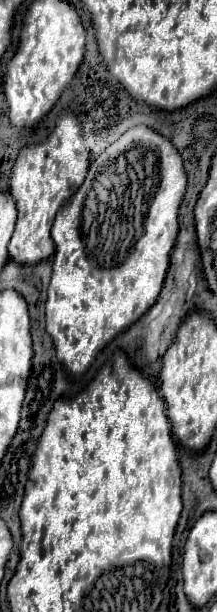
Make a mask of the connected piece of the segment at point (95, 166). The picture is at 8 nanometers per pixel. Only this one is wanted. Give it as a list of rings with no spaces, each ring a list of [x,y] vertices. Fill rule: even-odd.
[[[138,125],[138,127],[128,129],[118,141],[114,141],[104,153],[100,153],[90,163],[90,169],[86,173],[84,183],[78,187],[78,191],[58,211],[58,215],[54,219],[54,225],[52,225],[52,239],[54,239],[56,251],[52,255],[52,277],[50,277],[48,299],[46,299],[46,331],[54,339],[58,361],[64,363],[72,375],[76,375],[76,377],[82,375],[90,367],[90,363],[94,361],[96,353],[108,341],[112,341],[120,331],[124,331],[132,323],[136,323],[156,303],[158,293],[162,289],[162,281],[166,277],[168,263],[170,263],[170,253],[172,253],[172,247],[174,247],[176,237],[178,237],[178,209],[182,205],[184,193],[186,193],[186,171],[182,169],[182,157],[178,153],[178,149],[174,149],[174,145],[170,143],[170,139],[166,139],[164,135],[156,133],[154,129],[150,129],[146,125]]]

